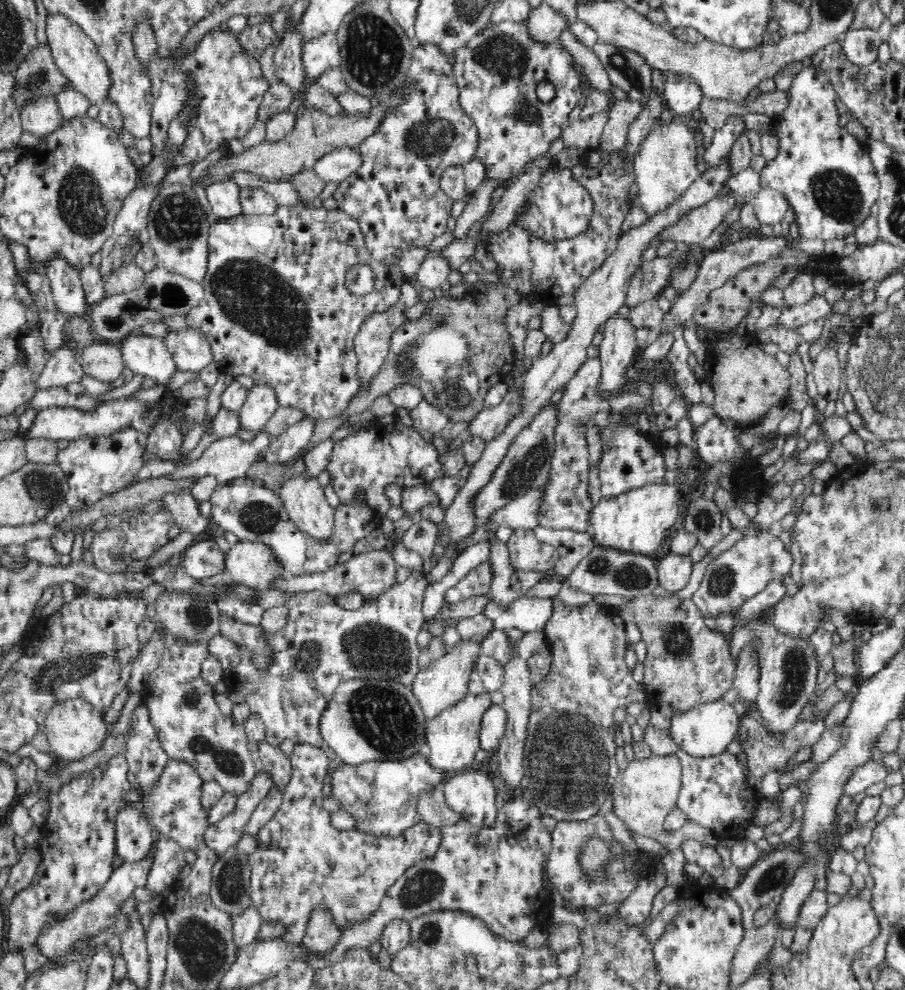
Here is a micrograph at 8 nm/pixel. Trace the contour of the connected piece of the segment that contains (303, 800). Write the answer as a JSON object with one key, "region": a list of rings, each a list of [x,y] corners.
{"region":[[[295,744],[294,750],[290,756],[290,763],[293,766],[292,781],[290,785],[284,790],[282,797],[282,804],[278,807],[278,810],[272,815],[272,818],[256,834],[256,850],[253,854],[246,855],[247,866],[251,870],[251,906],[256,909],[256,912],[263,918],[263,922],[279,922],[285,928],[285,934],[281,936],[281,940],[286,945],[298,946],[303,944],[304,934],[306,934],[306,928],[308,928],[310,918],[313,916],[314,910],[324,909],[327,910],[335,922],[335,925],[343,930],[346,930],[348,926],[354,926],[360,924],[360,922],[369,921],[374,913],[380,908],[382,898],[389,892],[389,888],[402,877],[402,874],[406,872],[407,868],[410,868],[416,861],[421,861],[423,858],[431,858],[436,854],[441,843],[440,828],[436,828],[425,822],[418,821],[412,826],[405,828],[398,836],[374,834],[369,831],[362,831],[360,829],[340,829],[333,823],[333,815],[328,812],[328,809],[324,808],[324,780],[328,773],[328,764],[330,760],[326,755],[326,751],[322,751],[320,748],[316,748],[311,744]]]}

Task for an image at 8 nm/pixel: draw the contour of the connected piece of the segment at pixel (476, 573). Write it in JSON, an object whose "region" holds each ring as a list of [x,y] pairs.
{"region":[[[485,560],[482,564],[478,564],[474,570],[470,570],[457,585],[450,587],[446,591],[444,598],[448,601],[460,602],[468,597],[488,594],[492,580],[490,563]]]}

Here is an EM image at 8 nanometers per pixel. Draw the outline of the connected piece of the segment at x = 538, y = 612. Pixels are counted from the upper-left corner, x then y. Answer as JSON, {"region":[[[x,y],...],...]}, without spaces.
{"region":[[[522,596],[510,608],[502,608],[496,601],[488,600],[483,614],[493,622],[493,629],[518,628],[526,633],[543,632],[552,611],[552,598]]]}

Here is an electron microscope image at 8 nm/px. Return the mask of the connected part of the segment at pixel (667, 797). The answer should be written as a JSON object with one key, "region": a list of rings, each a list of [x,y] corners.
{"region":[[[675,753],[667,755],[651,755],[644,760],[634,759],[618,774],[618,782],[614,786],[612,803],[616,807],[616,815],[624,821],[629,832],[640,834],[659,842],[669,851],[679,849],[684,840],[696,840],[704,846],[714,847],[717,839],[713,830],[686,822],[680,829],[667,831],[664,818],[676,808],[682,787],[682,763]]]}

